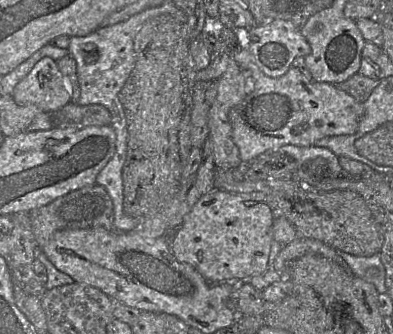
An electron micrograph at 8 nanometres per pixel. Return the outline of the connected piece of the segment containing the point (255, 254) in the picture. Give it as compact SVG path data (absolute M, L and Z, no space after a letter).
M213 189L195 203L181 226L174 232L170 238L171 251L177 261L195 268L209 283L249 281L252 276L262 274L269 268L275 218L276 212L269 195Z

